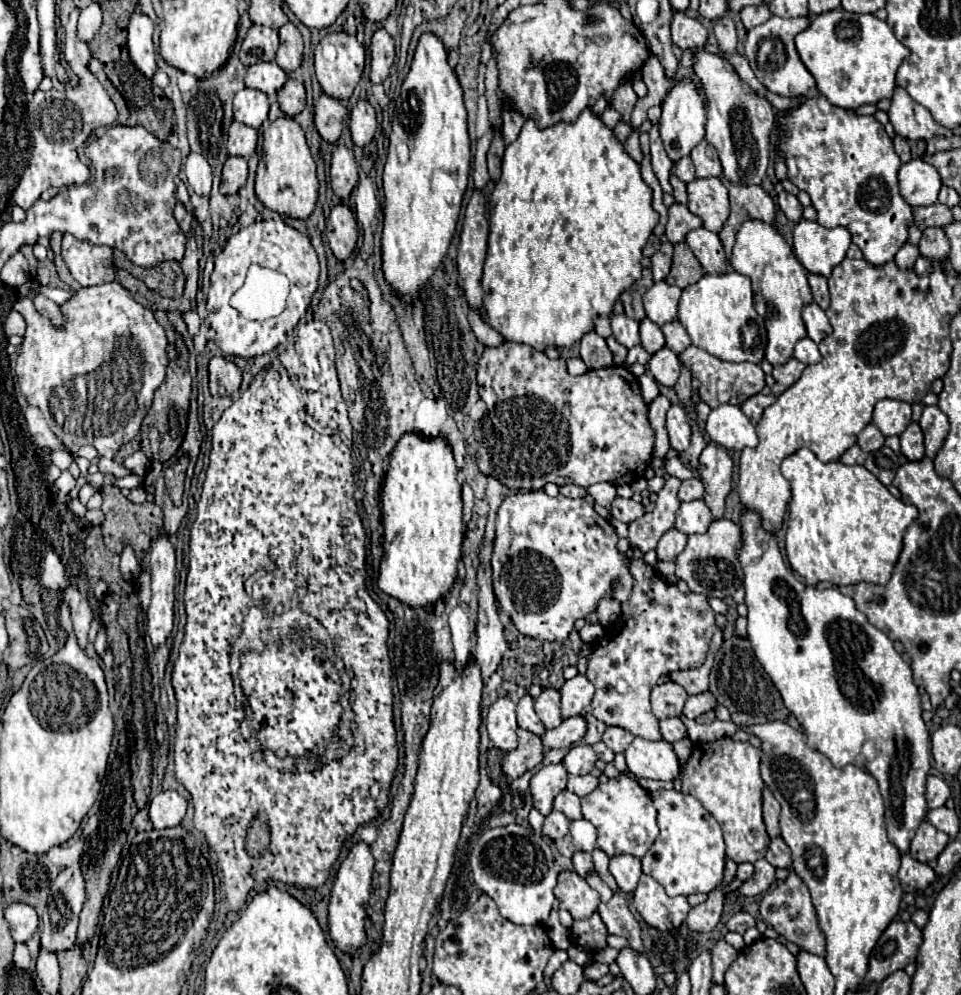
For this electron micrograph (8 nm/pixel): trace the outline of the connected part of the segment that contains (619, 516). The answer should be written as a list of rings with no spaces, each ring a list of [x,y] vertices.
[[[618,496],[618,498],[614,498],[614,502],[610,506],[610,512],[616,520],[620,520],[624,524],[630,524],[630,522],[638,520],[640,516],[644,516],[644,506],[636,500],[632,500],[632,498],[626,500],[626,498]]]

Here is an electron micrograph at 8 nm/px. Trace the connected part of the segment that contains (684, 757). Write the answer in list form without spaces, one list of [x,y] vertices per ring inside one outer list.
[[[687,737],[674,743],[673,748],[674,751],[676,752],[680,764],[679,777],[682,778],[682,774],[684,773],[684,766],[691,754],[692,742]]]

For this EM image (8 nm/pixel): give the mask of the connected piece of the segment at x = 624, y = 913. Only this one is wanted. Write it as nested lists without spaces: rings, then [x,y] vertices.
[[[616,892],[610,902],[600,904],[598,912],[600,912],[610,934],[624,936],[630,942],[630,948],[634,952],[644,954],[644,946],[642,946],[642,940],[640,940],[640,924],[634,918],[634,914],[630,912],[624,894]]]

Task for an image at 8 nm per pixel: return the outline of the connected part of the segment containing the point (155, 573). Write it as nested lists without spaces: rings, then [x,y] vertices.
[[[160,534],[148,554],[150,576],[152,576],[152,602],[148,608],[148,634],[152,646],[160,648],[166,644],[174,628],[174,586],[176,586],[176,568],[174,568],[174,546]]]

